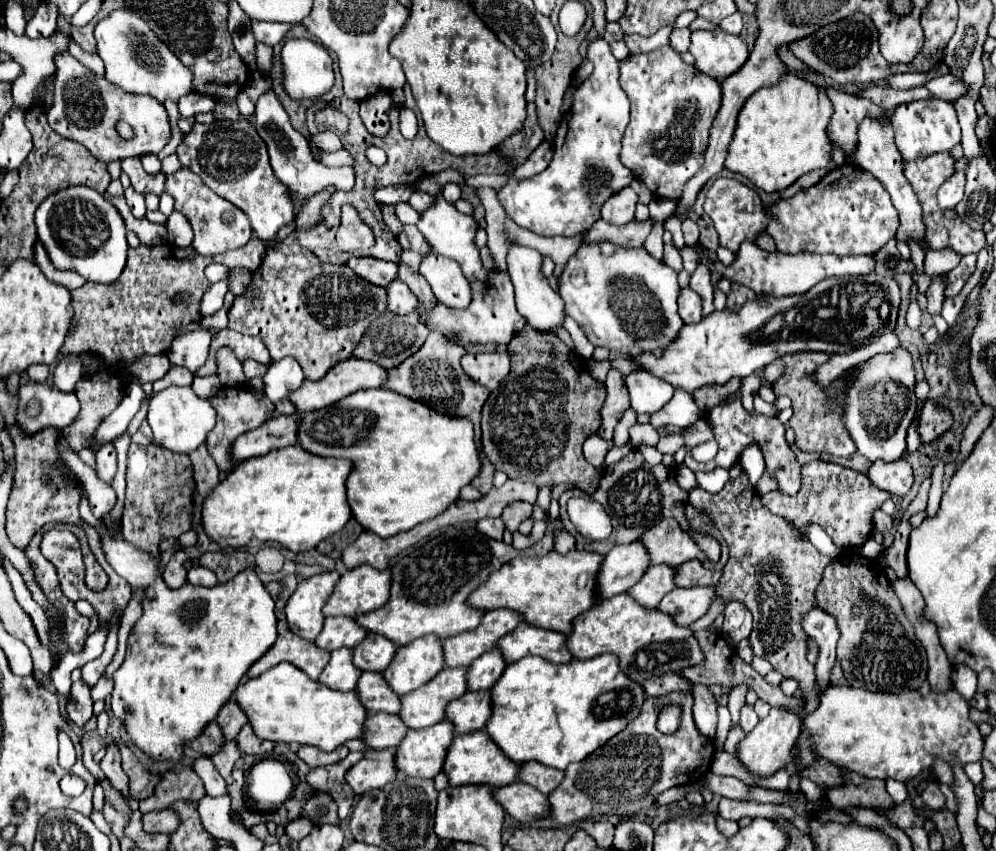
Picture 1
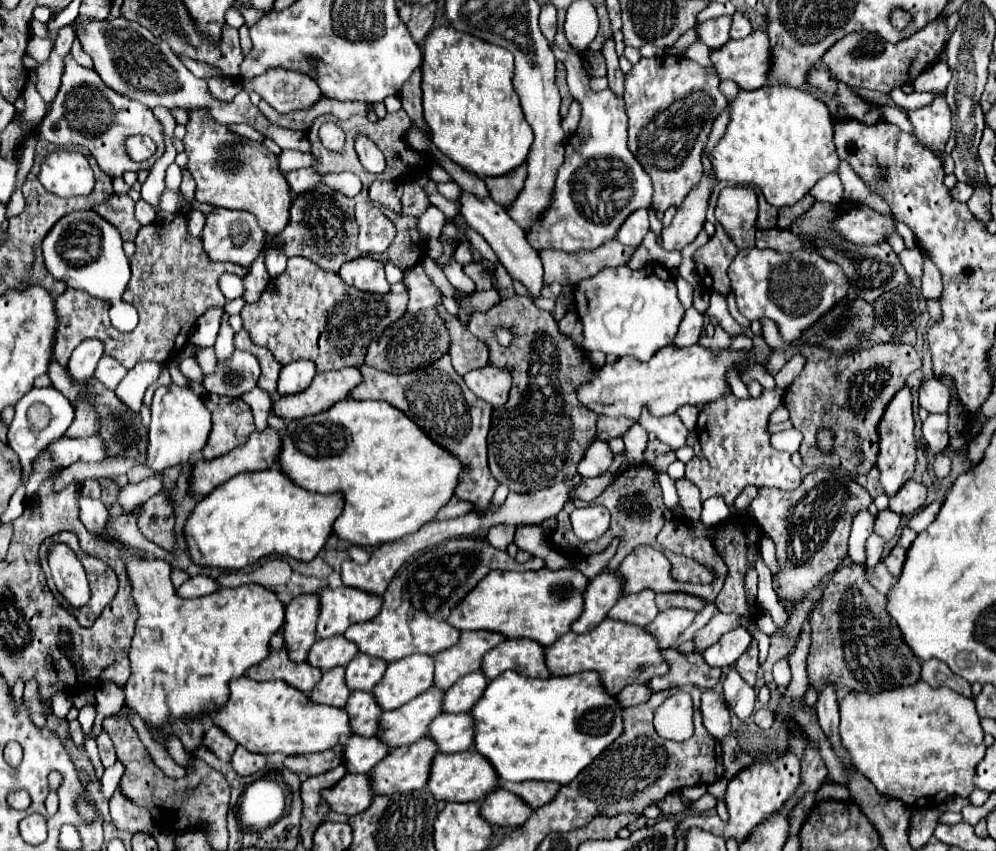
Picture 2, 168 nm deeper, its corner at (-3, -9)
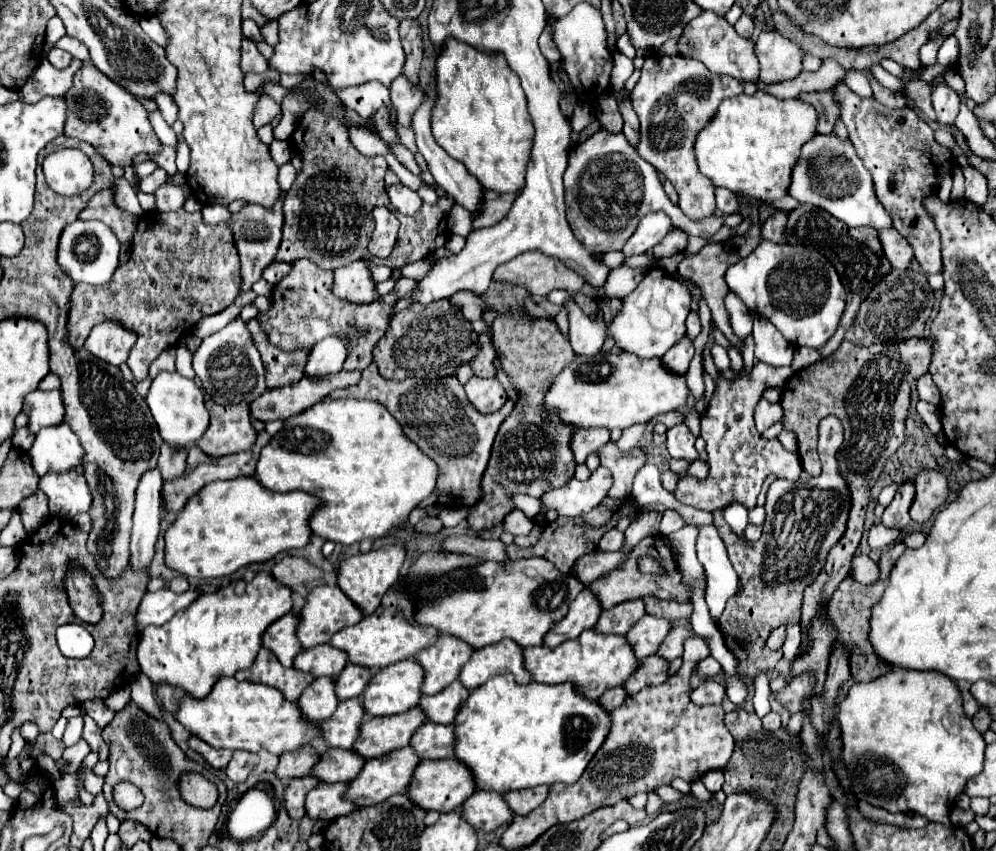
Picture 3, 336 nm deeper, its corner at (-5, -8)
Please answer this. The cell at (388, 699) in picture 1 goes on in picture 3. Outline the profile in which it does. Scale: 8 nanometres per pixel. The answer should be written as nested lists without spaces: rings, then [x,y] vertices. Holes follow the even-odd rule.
[[[360,698],[342,700],[338,704],[338,710],[328,720],[322,722],[324,738],[328,740],[330,746],[350,750],[360,734],[362,720],[364,720],[364,708]]]

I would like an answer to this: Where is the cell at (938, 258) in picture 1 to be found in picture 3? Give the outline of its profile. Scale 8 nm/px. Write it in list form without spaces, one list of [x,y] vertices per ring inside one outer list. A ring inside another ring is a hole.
[[[890,228],[890,230],[880,230],[880,242],[884,248],[886,258],[890,260],[892,268],[896,270],[904,270],[910,266],[914,254],[912,254],[912,246],[908,246],[906,238],[898,234],[898,230]]]

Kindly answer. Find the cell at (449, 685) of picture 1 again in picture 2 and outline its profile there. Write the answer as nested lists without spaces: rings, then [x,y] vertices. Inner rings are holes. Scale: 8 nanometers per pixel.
[[[430,687],[428,691],[424,691],[422,695],[418,695],[418,697],[412,699],[410,703],[402,705],[402,707],[398,707],[398,709],[394,709],[394,711],[384,711],[384,713],[382,713],[382,719],[380,719],[380,723],[378,723],[378,733],[376,733],[376,737],[378,737],[382,743],[386,743],[388,747],[392,747],[392,749],[394,749],[394,747],[402,747],[402,745],[412,745],[412,743],[416,743],[418,739],[422,739],[422,737],[426,735],[428,725],[432,723],[432,719],[442,713],[442,695],[444,695],[442,691]]]

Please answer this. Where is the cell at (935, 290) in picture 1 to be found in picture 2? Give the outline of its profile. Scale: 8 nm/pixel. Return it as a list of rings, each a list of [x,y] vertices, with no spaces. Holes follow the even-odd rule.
[[[916,241],[916,247],[920,249],[920,253],[924,255],[924,271],[922,271],[922,293],[926,299],[934,297],[938,299],[942,295],[942,279],[940,279],[940,271],[938,267],[932,263],[930,255],[922,249],[922,245]]]

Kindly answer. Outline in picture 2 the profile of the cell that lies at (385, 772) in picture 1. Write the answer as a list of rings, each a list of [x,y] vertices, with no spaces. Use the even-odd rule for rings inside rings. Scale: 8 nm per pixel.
[[[344,775],[334,787],[322,791],[322,799],[334,813],[356,815],[372,803],[372,787],[368,775]]]

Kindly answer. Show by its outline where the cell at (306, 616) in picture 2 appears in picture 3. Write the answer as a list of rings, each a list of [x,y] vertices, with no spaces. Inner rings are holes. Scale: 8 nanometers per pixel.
[[[288,612],[280,620],[276,620],[268,630],[264,632],[262,640],[264,646],[270,648],[282,666],[292,668],[296,654],[302,650],[300,640],[296,638],[296,626],[298,626],[298,612]]]

